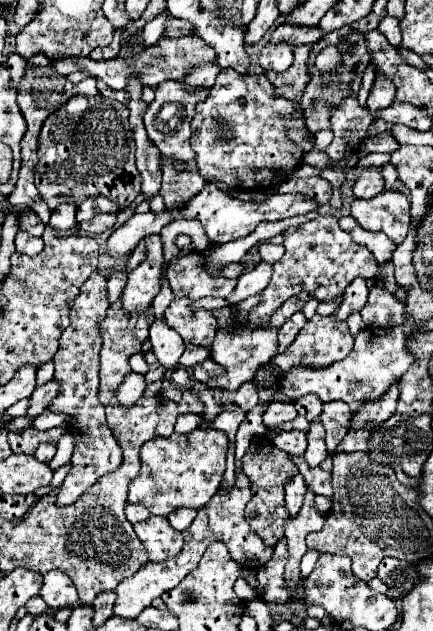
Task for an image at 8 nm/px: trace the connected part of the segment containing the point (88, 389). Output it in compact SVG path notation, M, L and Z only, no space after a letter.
M94 271L84 285L80 287L80 295L70 311L70 325L62 331L60 349L54 355L56 375L54 379L60 383L60 393L52 399L50 411L62 411L74 419L70 425L70 433L74 437L74 453L72 453L72 469L60 485L60 503L74 503L90 485L94 485L102 475L116 471L120 467L120 445L116 443L112 431L106 425L104 407L98 405L98 351L102 347L100 325L106 319L106 311L110 307L106 277Z

